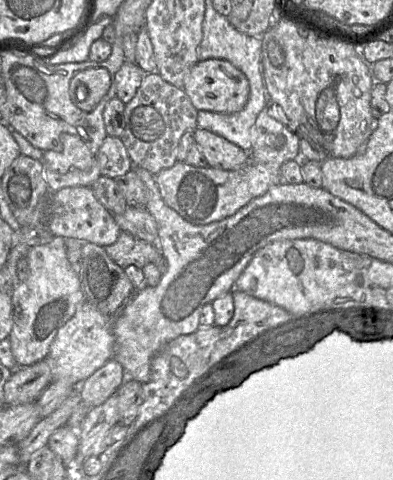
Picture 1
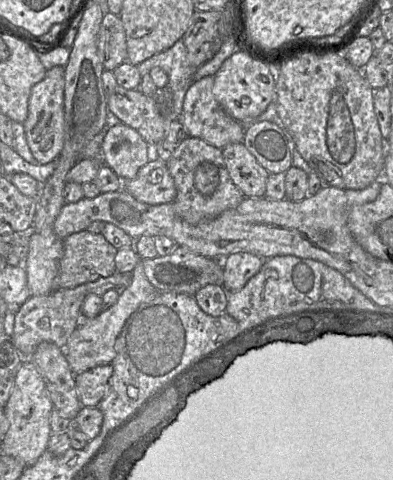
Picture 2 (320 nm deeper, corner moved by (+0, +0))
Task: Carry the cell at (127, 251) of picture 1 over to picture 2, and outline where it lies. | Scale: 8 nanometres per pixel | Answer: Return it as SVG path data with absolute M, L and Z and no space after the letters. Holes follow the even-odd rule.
M83 230L66 237L63 244L64 254L54 280L54 290L75 288L99 278L109 277L116 272L115 256L118 249L112 246L102 234Z

